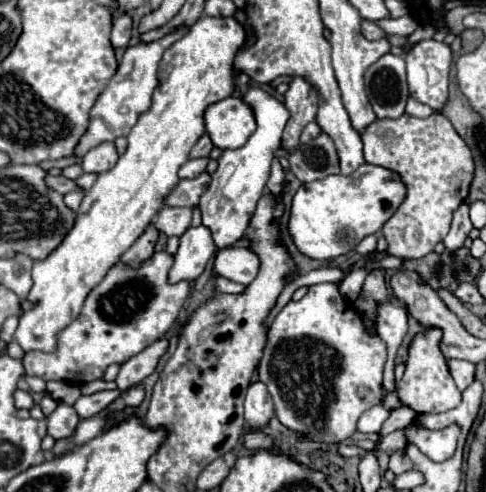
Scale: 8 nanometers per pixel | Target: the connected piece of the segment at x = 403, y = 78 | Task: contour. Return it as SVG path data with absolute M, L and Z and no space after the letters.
M393 54L381 56L365 72L365 90L377 118L399 118L409 96L405 60Z

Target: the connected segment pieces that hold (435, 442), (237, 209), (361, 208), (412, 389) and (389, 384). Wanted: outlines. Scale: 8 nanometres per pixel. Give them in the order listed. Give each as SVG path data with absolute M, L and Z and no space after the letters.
M411 422L407 428L407 440L413 442L425 456L435 462L443 462L455 454L459 426L447 426L443 430L425 430Z
M249 88L243 96L243 102L251 106L257 130L245 146L237 150L223 150L219 158L219 168L213 172L213 180L199 202L203 224L211 230L217 248L227 248L245 234L249 220L255 212L255 206L263 196L265 184L269 180L275 150L281 146L281 130L289 120L289 110L285 108L285 104L263 88Z
M363 164L351 176L327 176L309 184L301 184L291 200L287 222L289 236L297 250L315 260L331 260L355 250L369 234L377 234L403 202L405 188L399 176L385 168Z
M431 328L425 330L425 334L419 334L413 338L409 356L407 356L407 370L401 382L397 384L397 396L401 404L413 408L417 414L429 414L429 412L447 412L461 402L461 392L457 390L455 382L451 380L447 360L439 352L439 340L441 332Z
M383 304L379 308L379 338L387 344L387 364L385 364L385 380L383 388L387 392L395 390L395 356L401 346L403 336L407 334L407 312L399 304Z

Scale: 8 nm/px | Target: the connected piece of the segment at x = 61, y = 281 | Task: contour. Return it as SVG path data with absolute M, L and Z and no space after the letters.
M201 16L187 34L177 40L171 48L165 50L161 62L159 62L159 86L153 92L153 104L151 108L139 116L137 124L131 128L127 136L127 150L123 156L119 156L119 162L97 176L97 182L93 188L85 194L81 208L75 214L75 224L69 230L69 234L63 238L63 242L43 260L37 260L33 264L33 288L27 296L29 302L33 302L31 310L23 310L19 316L19 326L15 330L15 340L23 348L23 352L41 350L41 352L55 352L57 348L57 334L67 328L81 312L85 296L103 280L107 270L115 266L121 256L133 246L133 242L147 230L147 226L153 222L153 218L159 214L159 210L165 206L163 200L173 192L173 188L179 184L179 168L189 160L189 152L195 146L195 142L205 134L203 132L203 112L207 106L225 100L233 92L233 58L235 52L245 42L245 30L235 18L219 20L211 16Z

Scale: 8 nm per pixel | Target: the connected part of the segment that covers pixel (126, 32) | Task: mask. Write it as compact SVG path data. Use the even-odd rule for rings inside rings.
M121 14L113 20L113 32L111 32L111 46L113 48L127 48L131 40L131 16Z

